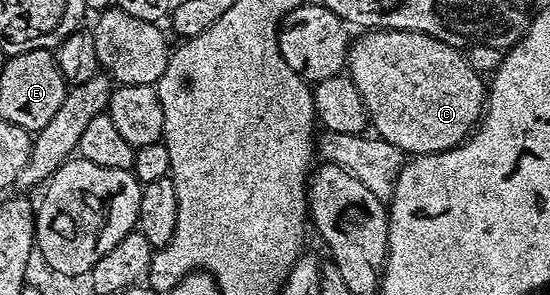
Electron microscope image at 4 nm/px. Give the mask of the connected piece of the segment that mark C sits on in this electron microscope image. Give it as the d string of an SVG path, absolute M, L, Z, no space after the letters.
M365 29L361 34L357 42L355 39L349 45L346 73L358 88L358 96L368 109L371 129L376 129L373 131L379 137L405 155L415 156L452 150L476 129L486 105L486 82L457 47L422 32Z

